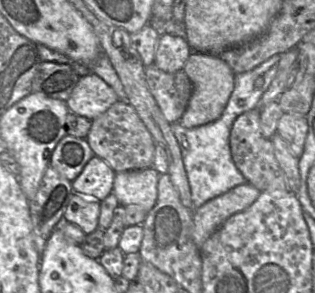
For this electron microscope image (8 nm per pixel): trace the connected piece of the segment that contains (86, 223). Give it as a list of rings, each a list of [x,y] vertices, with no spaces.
[[[74,193],[67,205],[64,219],[77,225],[86,235],[99,227],[100,202]]]

